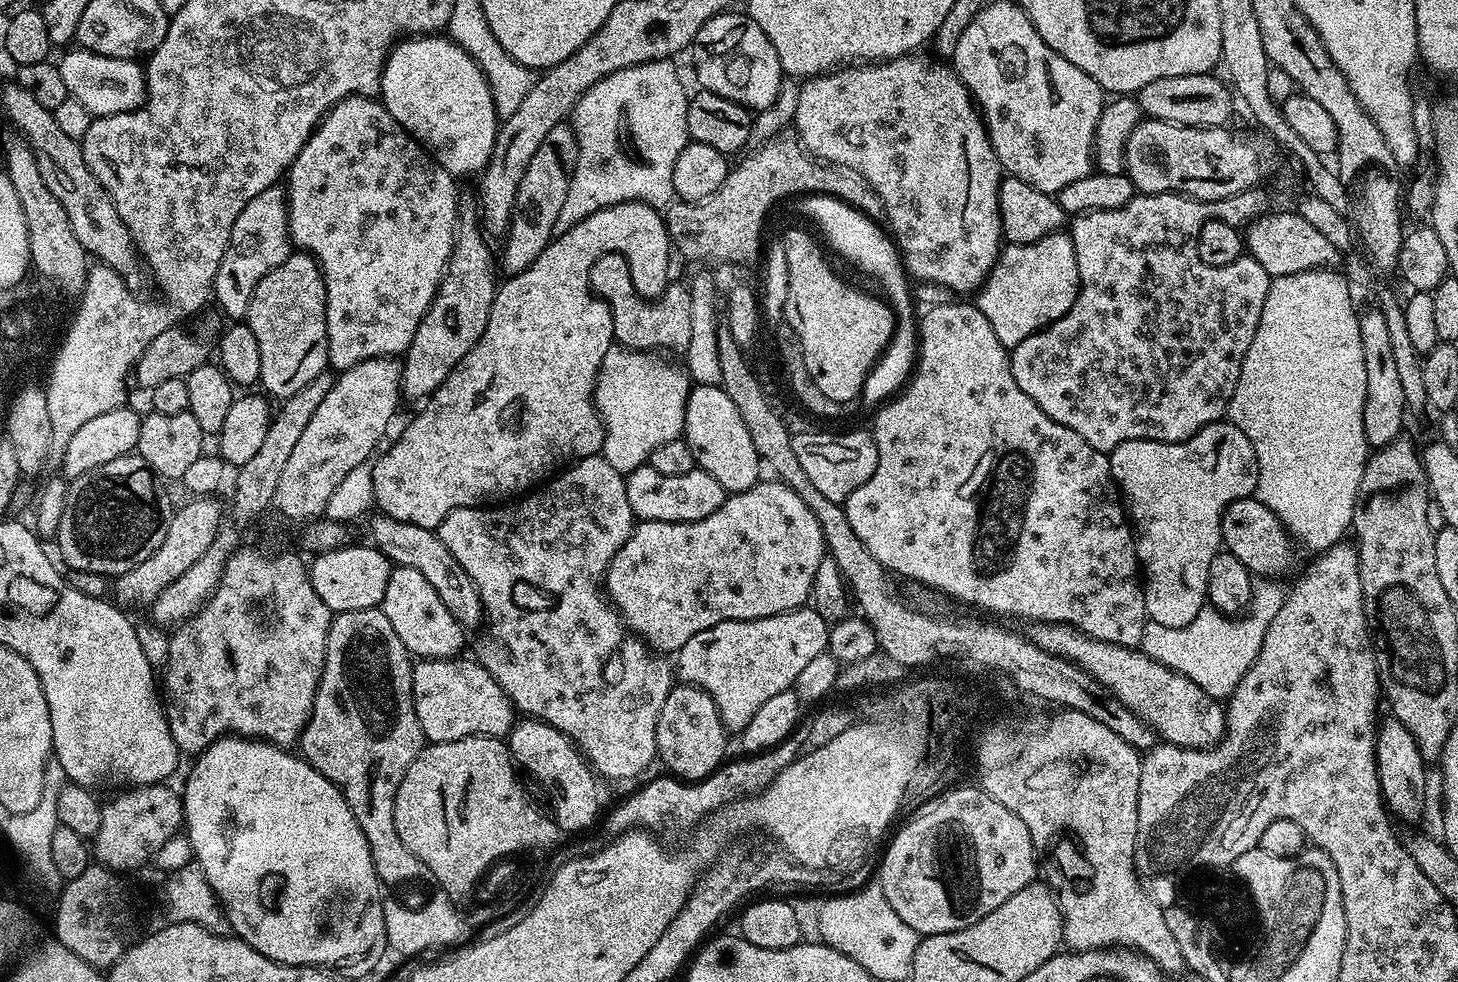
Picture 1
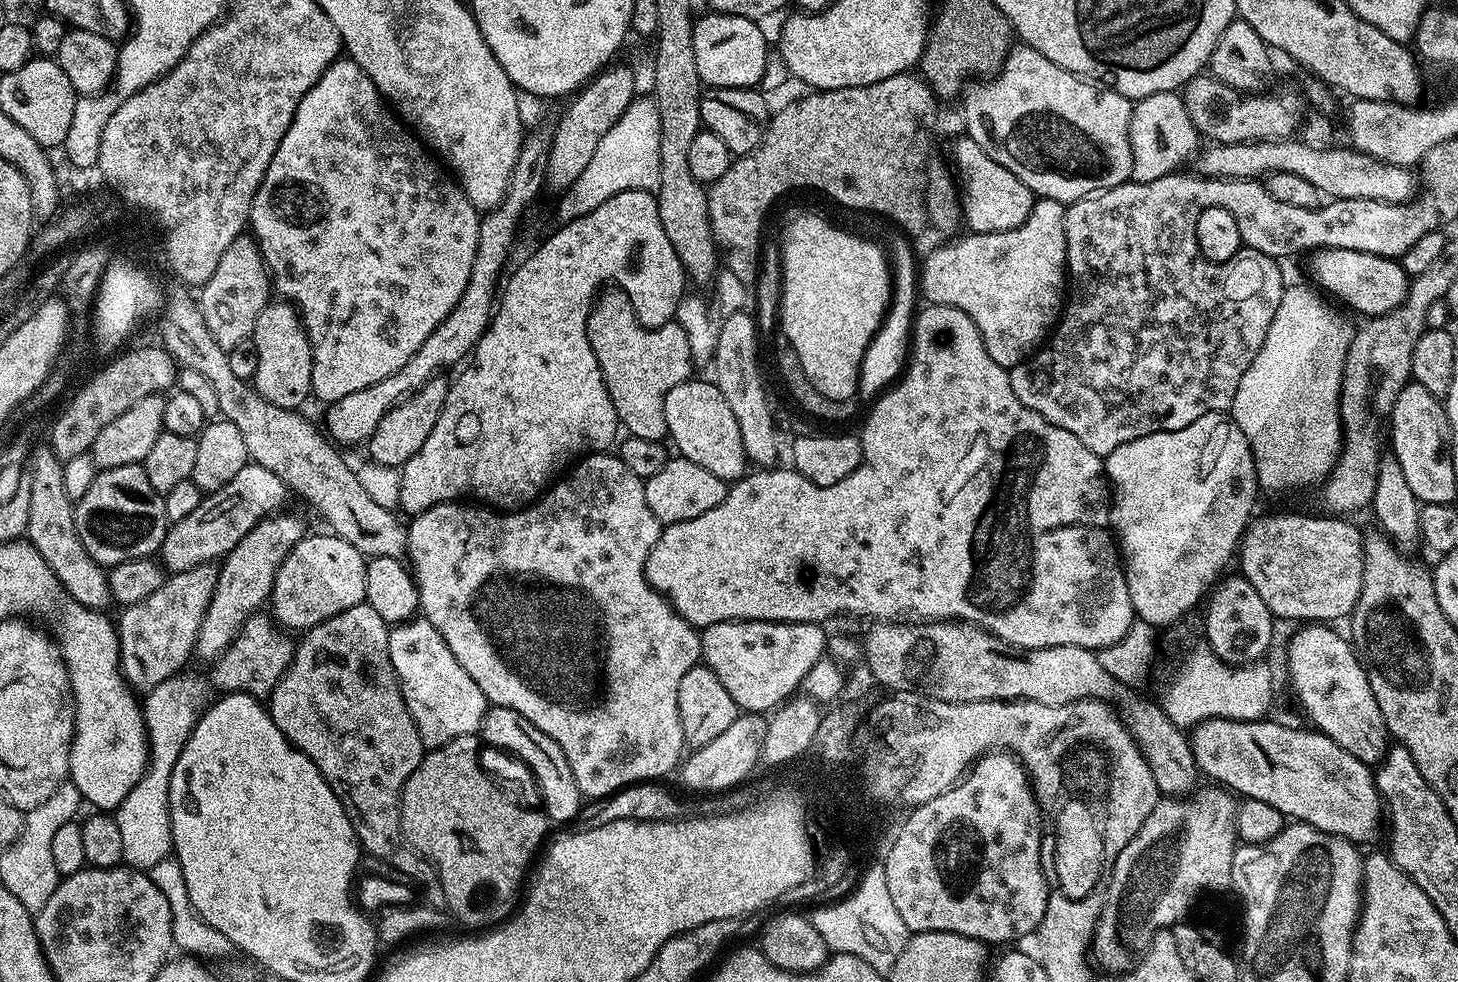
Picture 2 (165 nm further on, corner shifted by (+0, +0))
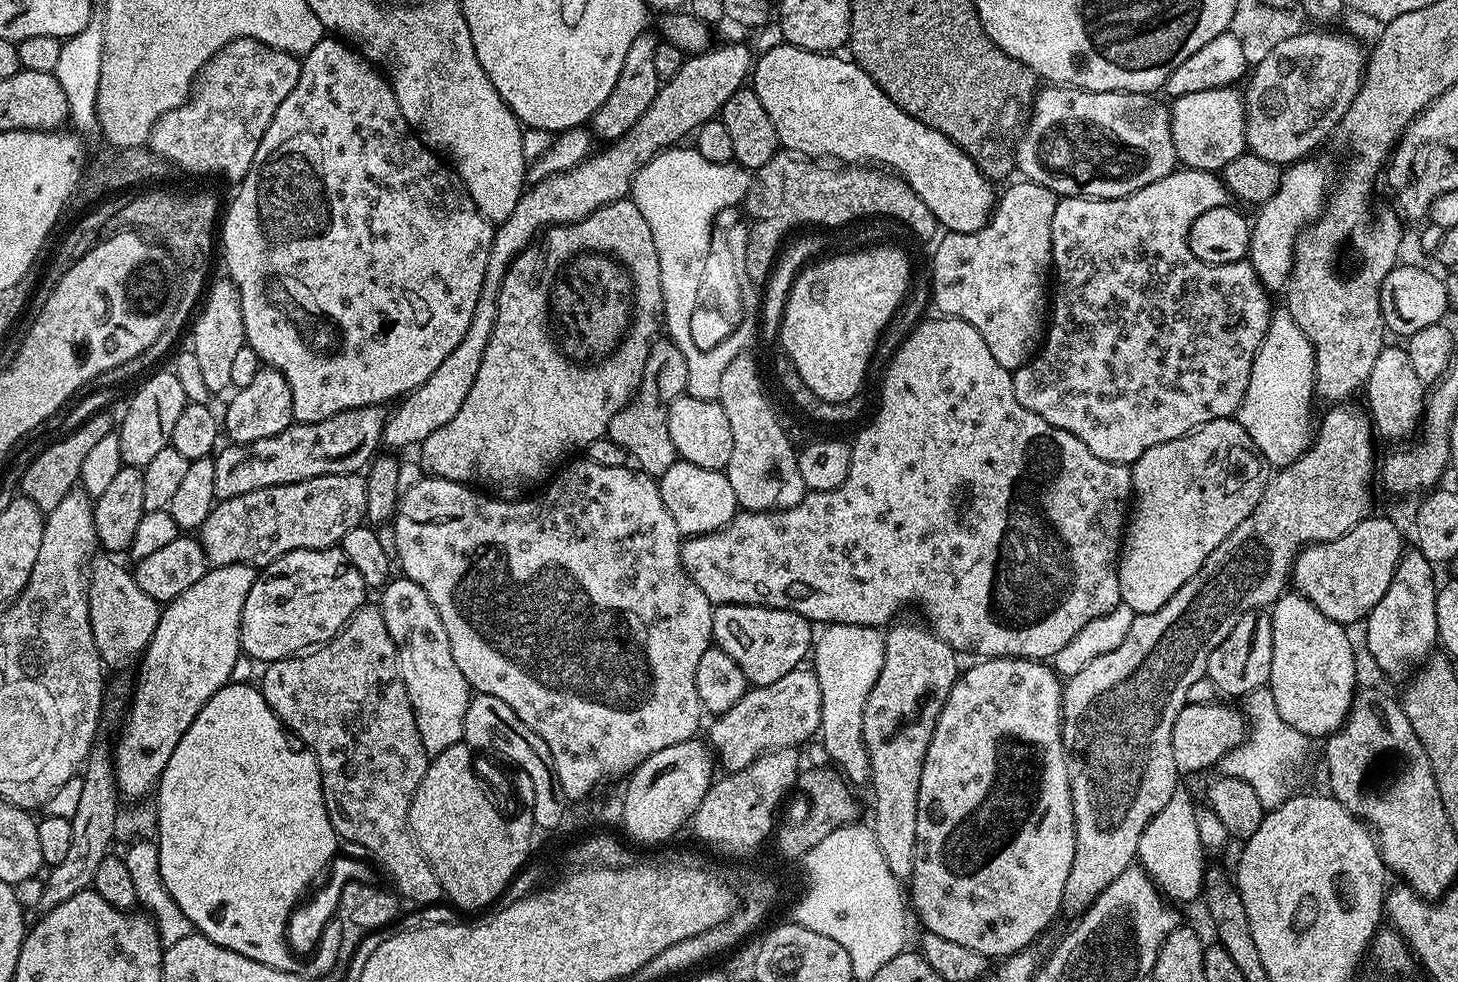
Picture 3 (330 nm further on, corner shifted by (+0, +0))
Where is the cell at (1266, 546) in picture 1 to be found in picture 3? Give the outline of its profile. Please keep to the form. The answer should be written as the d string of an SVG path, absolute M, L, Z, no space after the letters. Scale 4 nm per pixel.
M1372 514L1358 521L1342 538L1305 546L1292 566L1290 580L1295 591L1318 606L1326 618L1352 626L1355 620L1363 621L1382 602L1405 551L1399 526L1384 516Z

